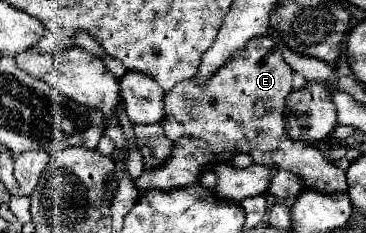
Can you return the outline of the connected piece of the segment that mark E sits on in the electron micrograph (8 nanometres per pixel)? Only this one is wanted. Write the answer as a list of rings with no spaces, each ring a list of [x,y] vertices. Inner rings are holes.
[[[266,35],[252,39],[246,49],[238,51],[206,85],[198,87],[192,81],[182,81],[172,87],[164,97],[164,111],[184,125],[184,135],[174,143],[172,159],[160,169],[144,169],[136,187],[140,191],[186,187],[199,182],[202,165],[228,163],[238,153],[246,153],[256,163],[296,173],[304,179],[308,189],[320,193],[346,193],[348,181],[340,167],[334,167],[324,153],[310,143],[288,139],[284,111],[286,97],[292,91],[292,77],[294,71],[284,63],[274,39]]]

